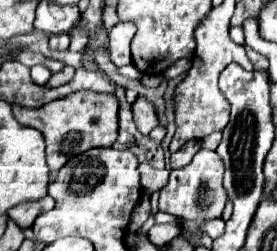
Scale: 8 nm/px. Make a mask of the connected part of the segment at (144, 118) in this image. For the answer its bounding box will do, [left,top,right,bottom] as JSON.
[132,97,158,135]

